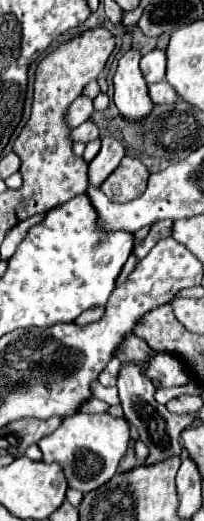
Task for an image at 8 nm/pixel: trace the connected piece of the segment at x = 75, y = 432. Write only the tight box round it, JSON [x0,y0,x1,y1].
[37,413,129,495]

